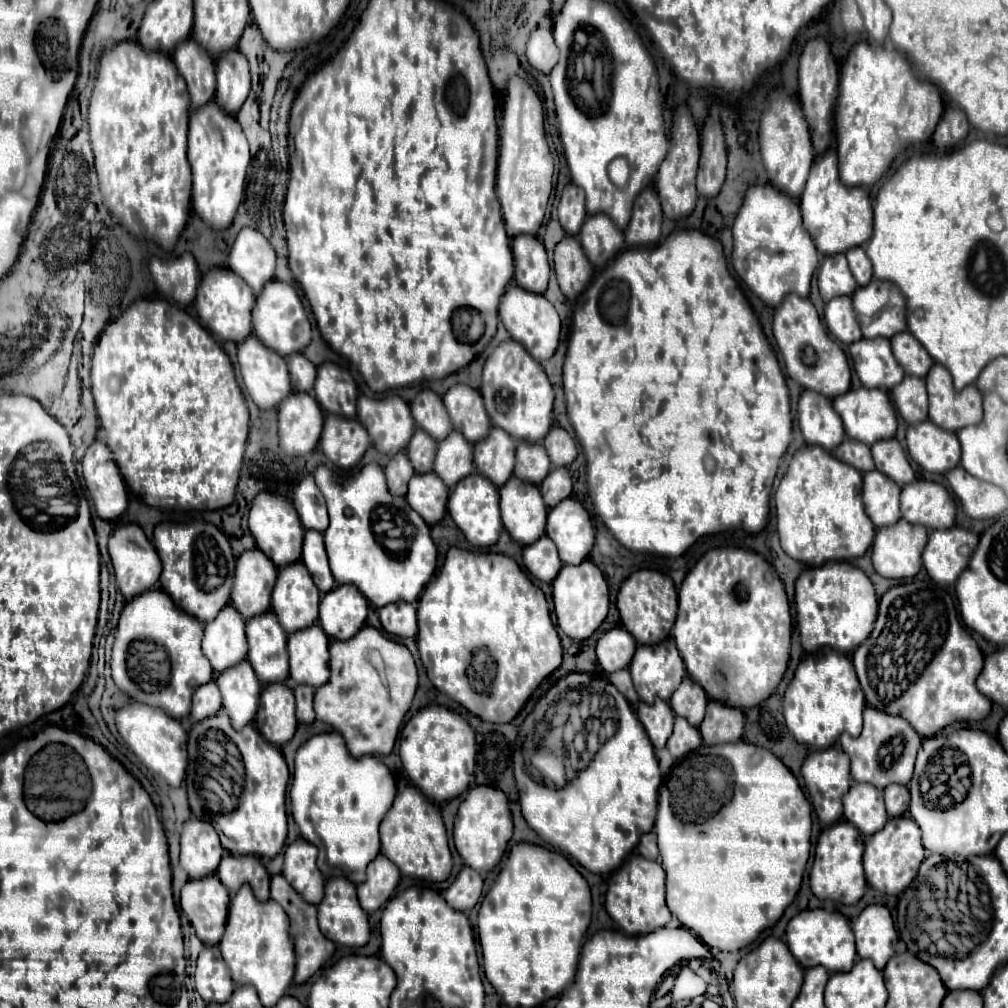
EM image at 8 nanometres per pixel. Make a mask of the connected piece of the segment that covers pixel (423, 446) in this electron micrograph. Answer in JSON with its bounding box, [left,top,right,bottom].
[406,429,436,473]

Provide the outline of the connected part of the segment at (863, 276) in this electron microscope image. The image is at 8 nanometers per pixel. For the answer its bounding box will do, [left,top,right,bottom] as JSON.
[846,247,872,287]

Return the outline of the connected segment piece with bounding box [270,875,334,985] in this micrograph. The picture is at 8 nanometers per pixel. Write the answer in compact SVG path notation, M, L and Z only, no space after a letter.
M276 875L272 877L272 885L270 885L270 899L276 901L288 915L290 919L290 939L294 943L294 955L296 955L296 971L294 971L294 983L302 985L306 983L334 953L334 945L332 941L328 941L320 929L318 929L318 921L316 921L316 907L308 905L290 885L288 881L284 881L284 875Z

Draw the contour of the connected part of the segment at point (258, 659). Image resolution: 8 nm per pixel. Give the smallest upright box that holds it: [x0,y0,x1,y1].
[246,611,288,683]

